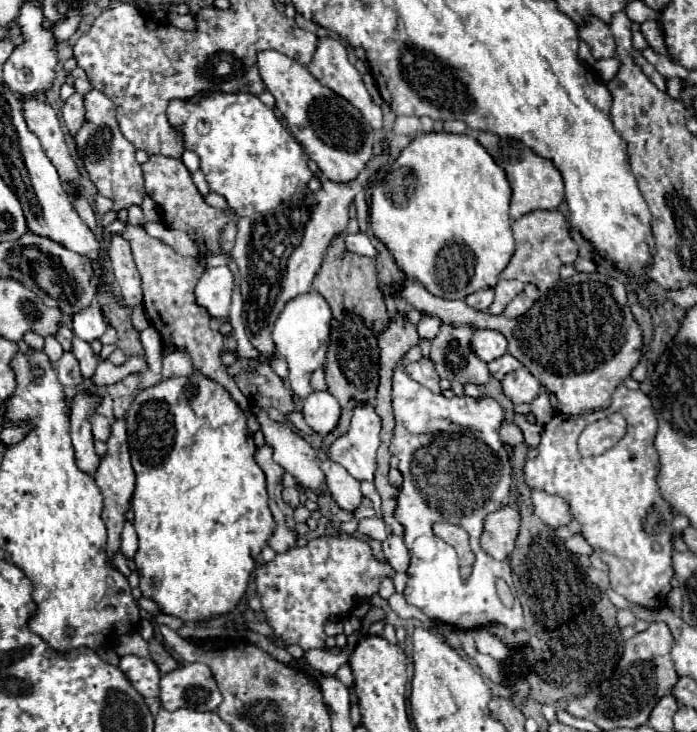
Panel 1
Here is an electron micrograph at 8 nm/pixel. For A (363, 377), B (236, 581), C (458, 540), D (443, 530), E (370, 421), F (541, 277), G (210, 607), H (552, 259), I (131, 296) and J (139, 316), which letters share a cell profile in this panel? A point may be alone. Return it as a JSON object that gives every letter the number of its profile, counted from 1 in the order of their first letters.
{"A":1,"B":2,"C":3,"D":3,"E":4,"F":5,"G":2,"H":5,"I":6,"J":7}

